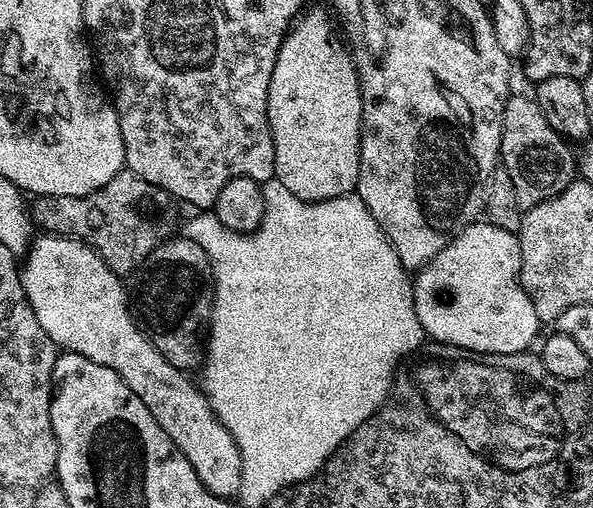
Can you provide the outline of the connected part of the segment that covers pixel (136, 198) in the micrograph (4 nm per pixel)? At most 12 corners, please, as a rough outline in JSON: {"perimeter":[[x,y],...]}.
{"perimeter":[[126,168],[85,196],[39,196],[40,231],[130,275],[177,230],[176,203]]}

